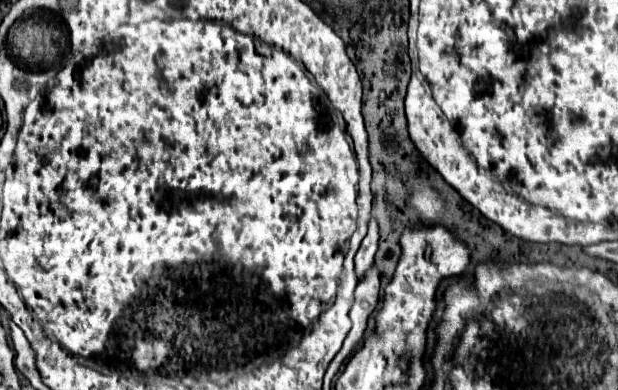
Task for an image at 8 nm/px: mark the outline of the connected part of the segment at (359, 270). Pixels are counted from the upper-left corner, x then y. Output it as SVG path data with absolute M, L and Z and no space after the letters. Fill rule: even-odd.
M372 219L370 225L368 225L368 233L354 257L354 269L356 269L356 275L358 275L358 281L364 279L366 271L374 265L374 253L378 249L378 223Z

